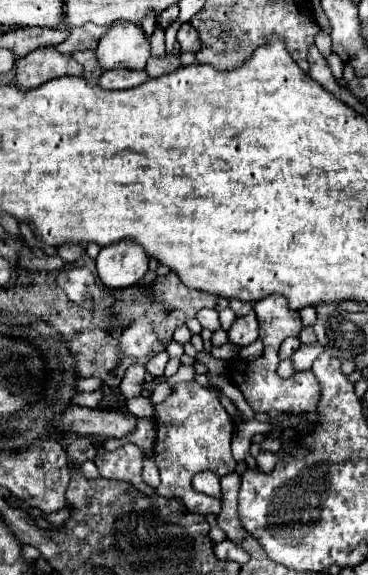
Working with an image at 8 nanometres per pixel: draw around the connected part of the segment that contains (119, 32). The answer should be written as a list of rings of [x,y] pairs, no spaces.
[[[116,22],[100,38],[96,56],[104,70],[144,70],[146,60],[150,58],[150,42],[140,26],[130,26],[130,22]]]

